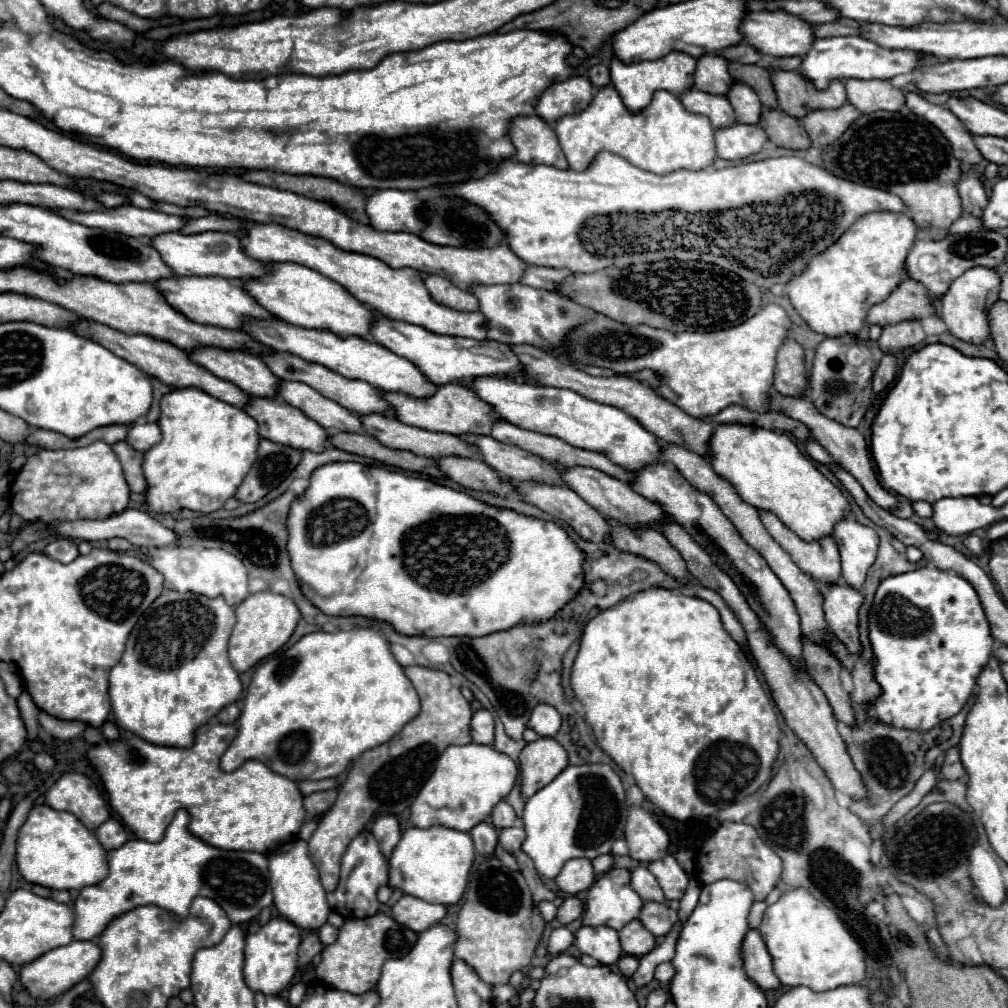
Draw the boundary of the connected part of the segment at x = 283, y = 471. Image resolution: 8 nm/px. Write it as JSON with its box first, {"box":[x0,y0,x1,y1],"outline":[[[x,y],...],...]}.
{"box":[235,440,301,502],"outline":[[[261,440],[257,460],[245,476],[243,484],[239,486],[235,498],[241,502],[257,502],[273,488],[277,488],[293,472],[299,460],[301,450],[271,440]]]}

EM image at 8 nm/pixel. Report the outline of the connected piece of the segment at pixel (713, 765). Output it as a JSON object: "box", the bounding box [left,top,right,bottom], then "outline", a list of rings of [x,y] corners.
{"box":[571,588,779,820],"outline":[[[651,588],[647,592],[635,594],[631,600],[619,602],[617,606],[599,612],[583,630],[581,648],[571,672],[571,686],[575,696],[585,706],[585,720],[593,728],[593,736],[597,744],[603,748],[603,752],[609,754],[611,760],[625,774],[631,774],[635,778],[635,784],[641,788],[641,792],[647,796],[649,802],[653,802],[661,812],[665,812],[675,820],[713,816],[717,814],[717,810],[745,800],[749,794],[765,786],[771,778],[771,770],[779,752],[777,710],[769,694],[761,688],[755,668],[747,658],[747,652],[725,632],[719,612],[701,598],[673,594],[663,588]]]}

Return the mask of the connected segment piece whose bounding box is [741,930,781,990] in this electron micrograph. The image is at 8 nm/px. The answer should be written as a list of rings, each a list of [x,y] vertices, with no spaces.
[[[749,930],[749,934],[743,940],[741,952],[745,972],[757,986],[761,986],[763,990],[777,990],[781,986],[779,978],[773,972],[773,960],[767,952],[765,942],[761,942],[761,934],[757,930]]]

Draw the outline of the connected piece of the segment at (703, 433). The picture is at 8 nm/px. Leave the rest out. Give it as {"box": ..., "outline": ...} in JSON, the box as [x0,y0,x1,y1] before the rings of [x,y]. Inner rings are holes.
{"box":[513,346,715,456],"outline":[[[513,346],[515,354],[519,356],[521,364],[525,366],[525,376],[529,380],[533,380],[535,384],[547,384],[553,388],[569,388],[577,394],[581,394],[587,400],[595,400],[599,404],[609,404],[615,408],[625,410],[629,416],[633,416],[635,420],[639,420],[651,434],[655,434],[659,440],[665,440],[667,444],[679,444],[699,456],[707,456],[709,454],[709,440],[715,432],[715,426],[711,422],[693,418],[689,414],[685,414],[679,406],[671,404],[669,400],[661,398],[653,388],[649,388],[647,384],[639,384],[633,378],[627,376],[611,376],[611,378],[599,378],[599,376],[591,376],[583,370],[573,368],[569,362],[565,360],[557,360],[555,356],[535,348],[535,346]]]}

